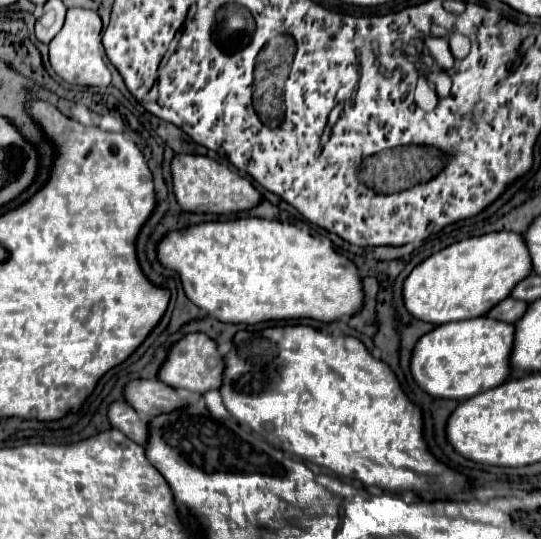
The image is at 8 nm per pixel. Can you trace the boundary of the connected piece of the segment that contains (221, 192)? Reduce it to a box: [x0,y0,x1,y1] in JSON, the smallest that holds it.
[172,154,262,214]

